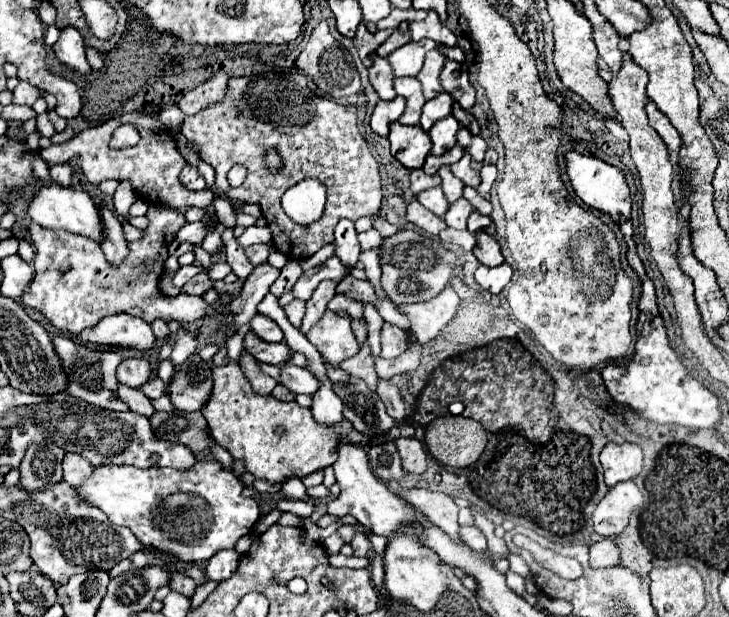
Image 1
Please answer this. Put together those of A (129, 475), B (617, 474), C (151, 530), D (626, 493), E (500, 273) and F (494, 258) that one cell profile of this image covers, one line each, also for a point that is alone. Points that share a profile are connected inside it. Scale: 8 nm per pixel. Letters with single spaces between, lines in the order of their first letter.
A C
B
D
E
F

